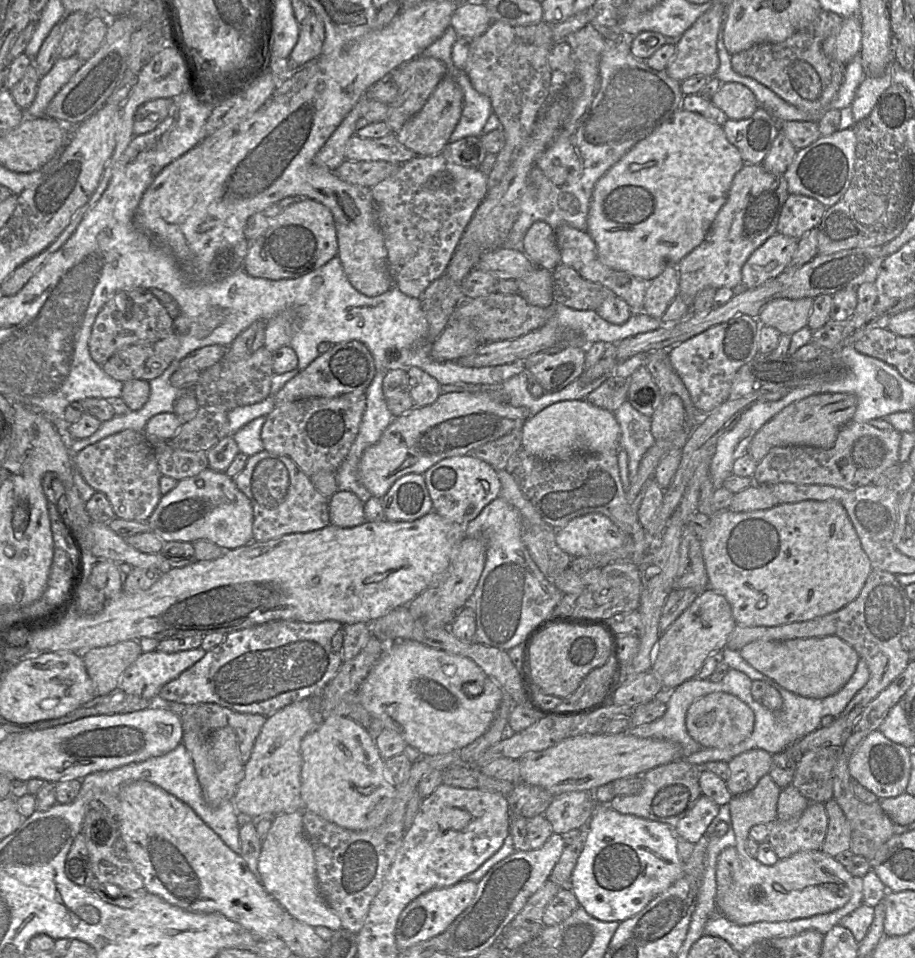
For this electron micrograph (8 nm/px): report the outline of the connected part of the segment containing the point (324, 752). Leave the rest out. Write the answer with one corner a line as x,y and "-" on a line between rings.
331,716
319,722
301,742
302,771
301,798
304,810
352,831
367,831
379,827
390,813
396,793
386,772
374,735
355,721
341,716

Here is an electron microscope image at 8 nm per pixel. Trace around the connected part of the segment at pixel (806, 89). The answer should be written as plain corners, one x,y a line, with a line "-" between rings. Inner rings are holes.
821,11
806,28
778,43
759,43
731,55
733,70
775,92
787,103
812,115
818,123
829,109
843,81
846,65
827,57
822,51
823,41
838,32
842,23
836,13

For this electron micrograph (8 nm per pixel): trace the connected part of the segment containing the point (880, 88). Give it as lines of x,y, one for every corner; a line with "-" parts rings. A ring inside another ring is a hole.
892,58
886,71
881,76
866,77
858,86
855,97
850,105
855,123
869,115
880,95
892,84
891,64
894,61
894,58

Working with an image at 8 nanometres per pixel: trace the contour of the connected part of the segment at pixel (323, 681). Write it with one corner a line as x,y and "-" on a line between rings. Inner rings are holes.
276,620
234,631
227,634
223,643
206,652
192,667
164,685
158,693
157,701
185,705
215,704
235,712
258,714
267,718
294,702
323,691
343,663
343,640
344,625
333,620
319,623

